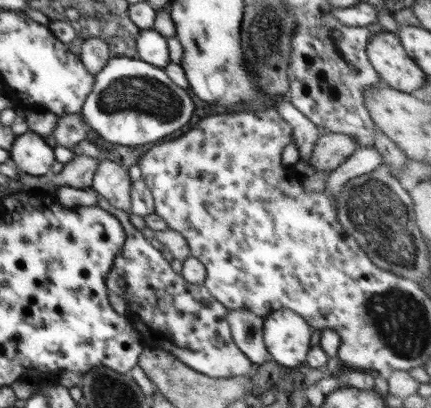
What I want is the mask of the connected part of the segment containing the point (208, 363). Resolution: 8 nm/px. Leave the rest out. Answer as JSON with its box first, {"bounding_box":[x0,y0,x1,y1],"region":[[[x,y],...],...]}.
{"bounding_box":[54,187,254,378],"region":[[[56,187],[54,197],[65,208],[101,208],[119,220],[125,230],[125,243],[117,253],[111,272],[105,279],[110,294],[121,298],[124,312],[133,314],[132,324],[137,328],[147,324],[147,306],[149,306],[149,330],[155,334],[159,349],[173,354],[177,360],[185,363],[194,371],[213,378],[231,378],[248,376],[254,369],[249,358],[235,345],[228,323],[228,308],[221,304],[204,285],[190,284],[176,274],[170,263],[163,258],[143,237],[141,230],[134,228],[129,213],[117,210],[96,190],[90,188]]]}

